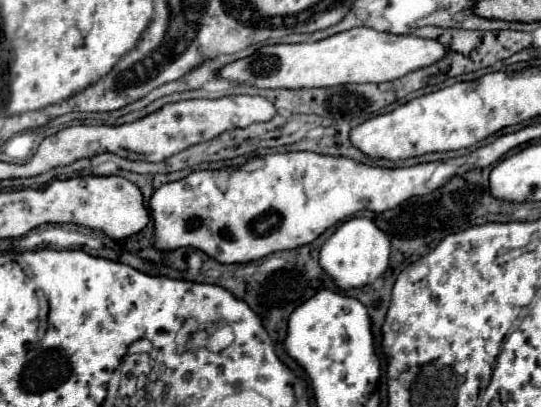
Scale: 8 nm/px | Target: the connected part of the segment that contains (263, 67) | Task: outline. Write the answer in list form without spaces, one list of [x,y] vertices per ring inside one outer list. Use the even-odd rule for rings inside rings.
[[[356,27],[314,43],[296,45],[266,45],[252,57],[234,61],[222,69],[224,79],[268,87],[268,89],[302,89],[302,87],[332,87],[346,83],[386,83],[408,75],[410,71],[428,67],[448,53],[446,45],[436,39],[414,35],[380,33],[370,27]]]

